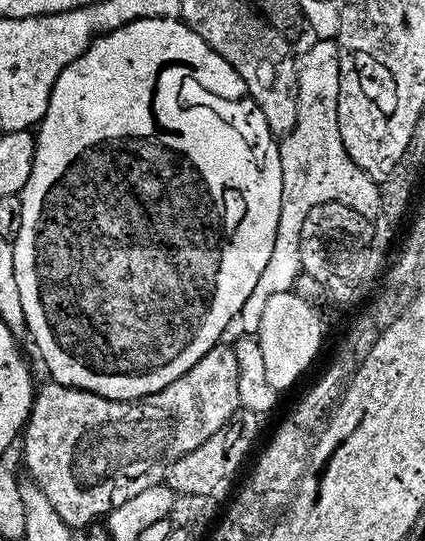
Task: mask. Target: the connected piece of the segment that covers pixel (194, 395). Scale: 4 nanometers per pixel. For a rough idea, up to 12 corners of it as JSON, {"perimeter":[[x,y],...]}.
{"perimeter":[[214,347],[132,403],[52,381],[25,463],[65,524],[162,486],[242,410]]}

